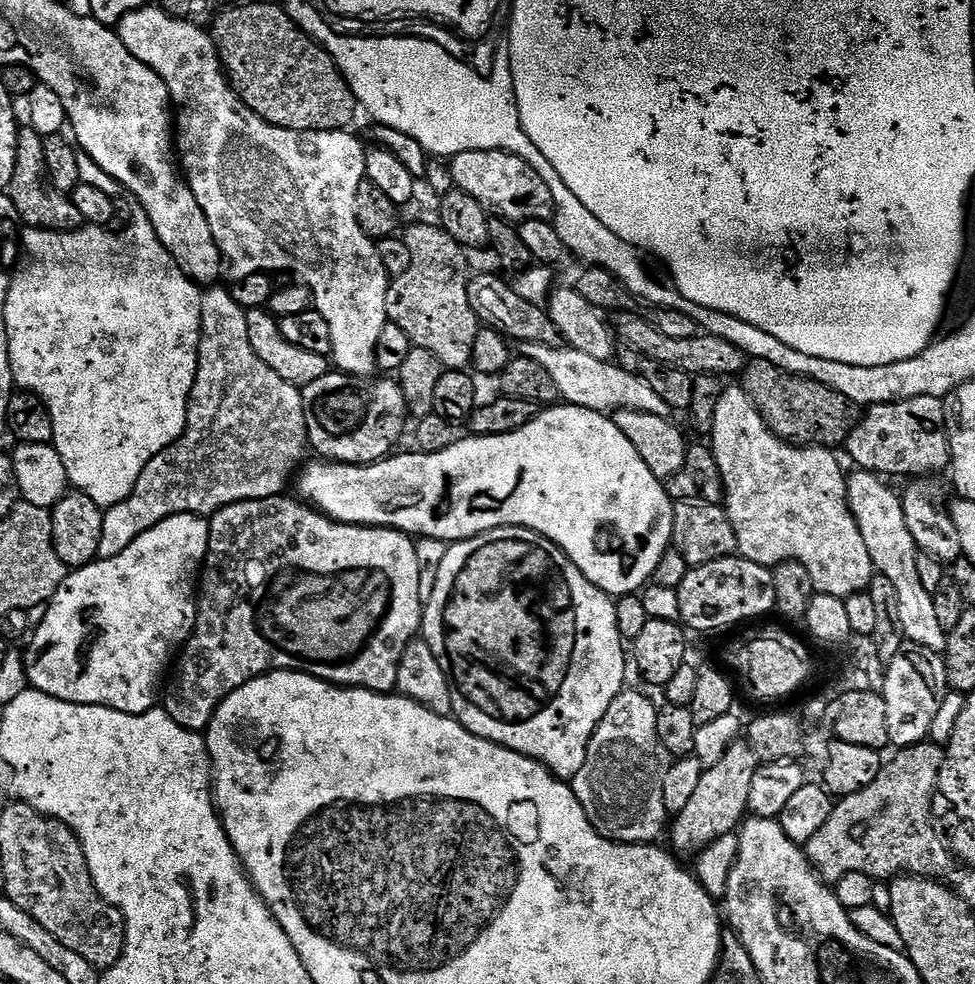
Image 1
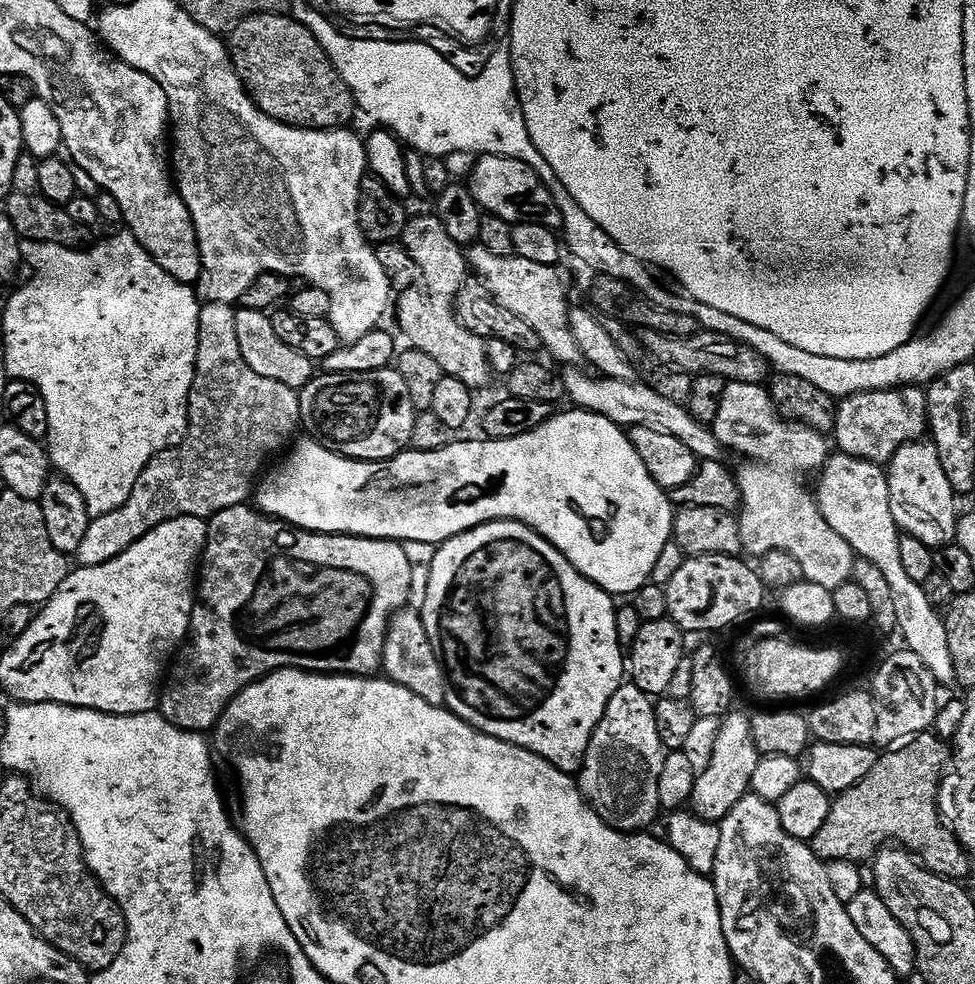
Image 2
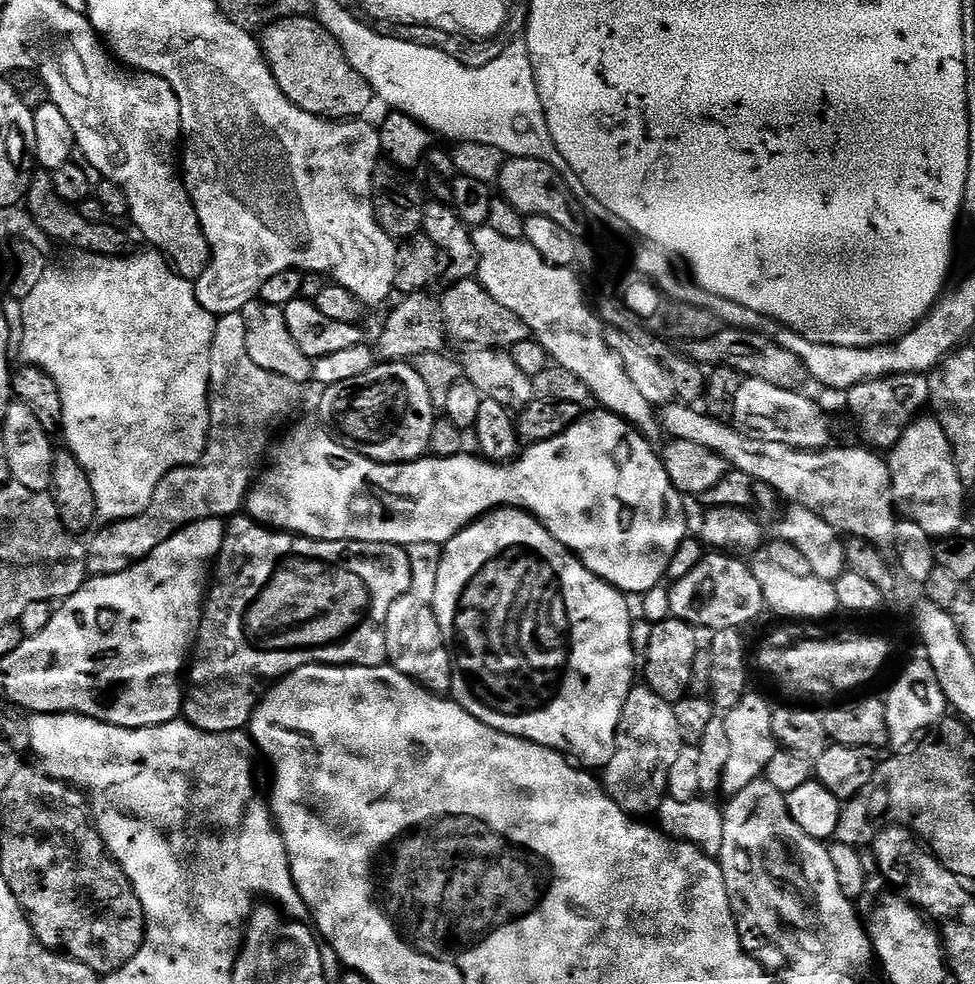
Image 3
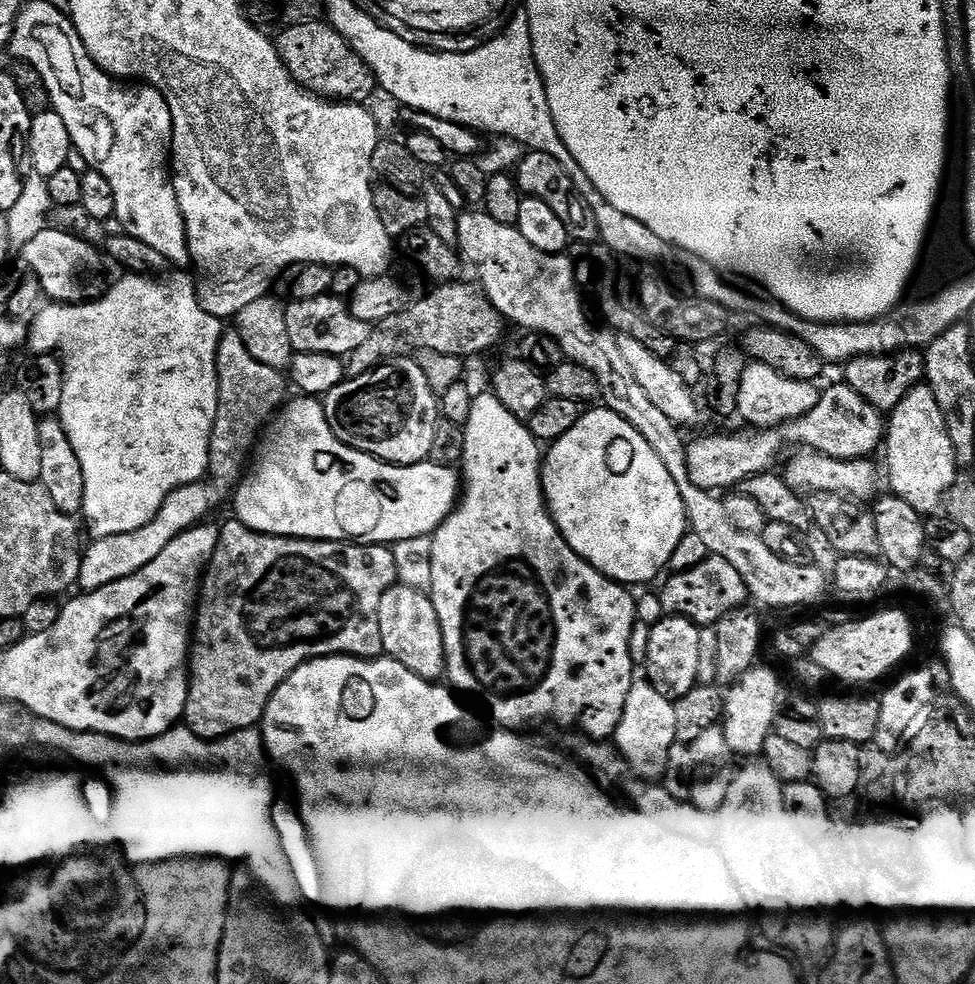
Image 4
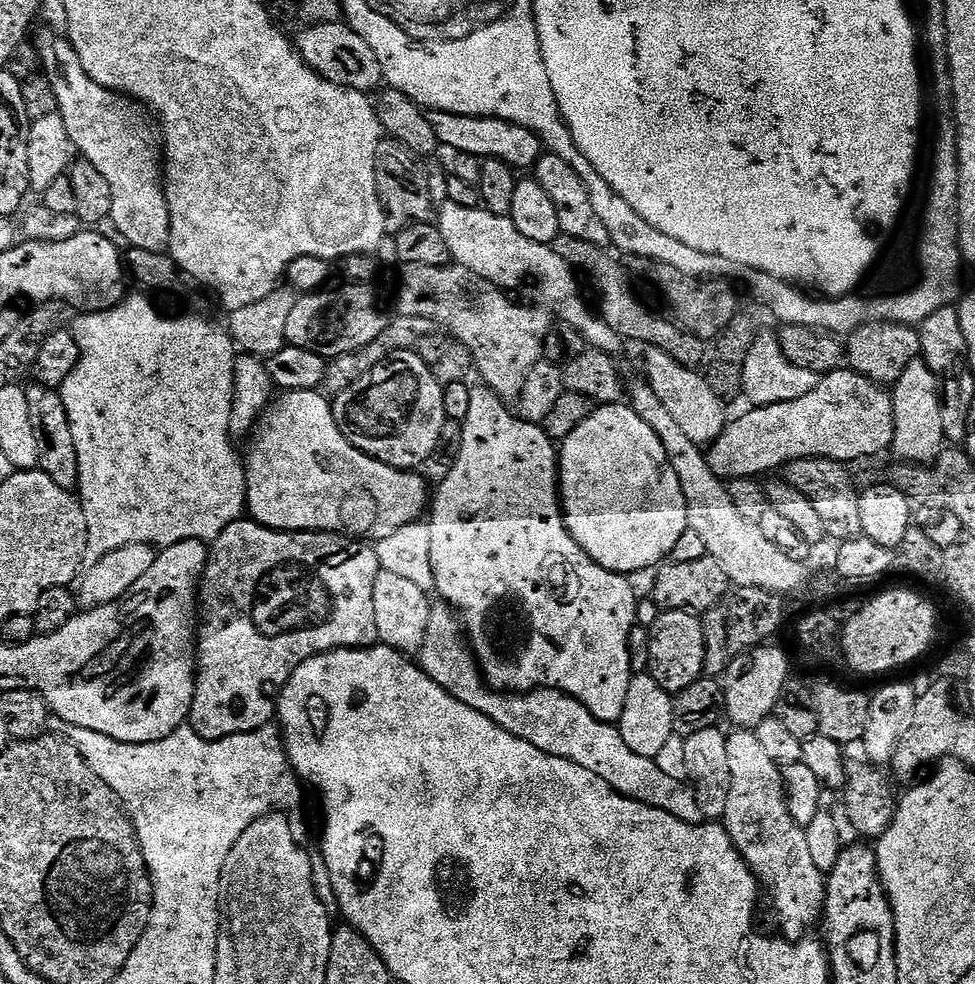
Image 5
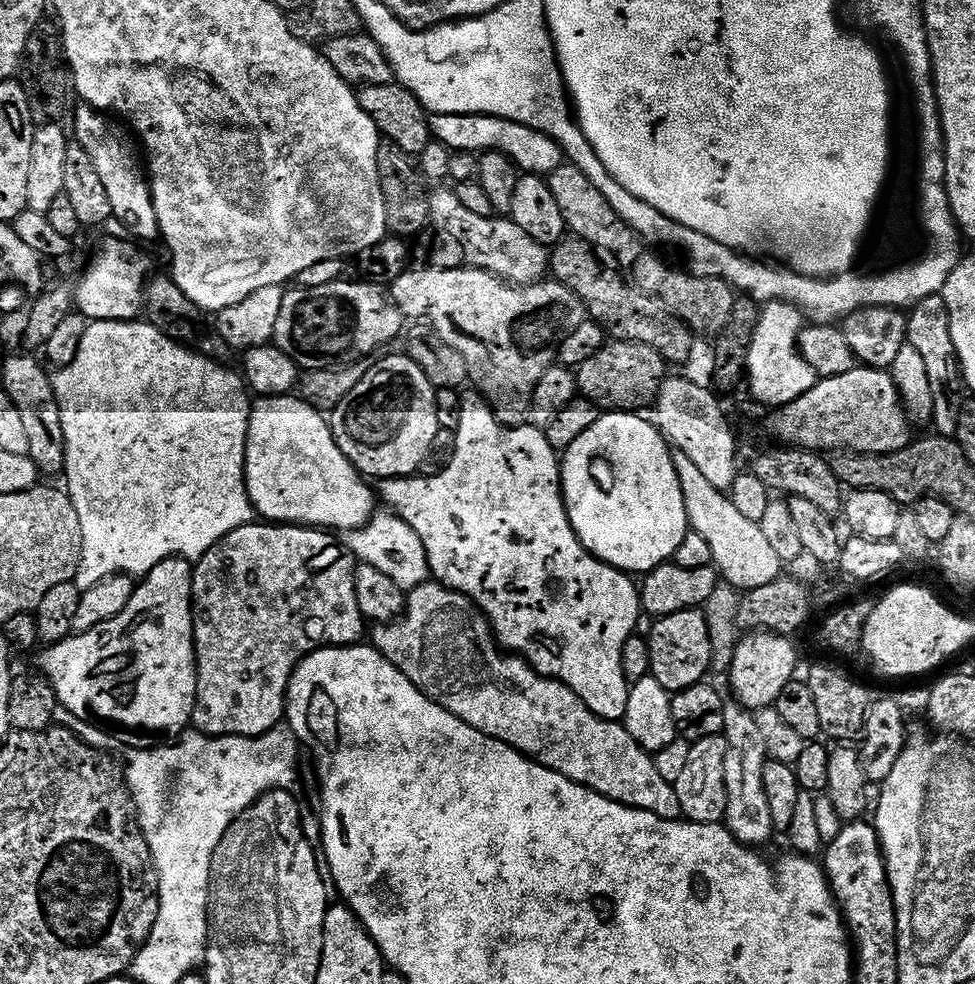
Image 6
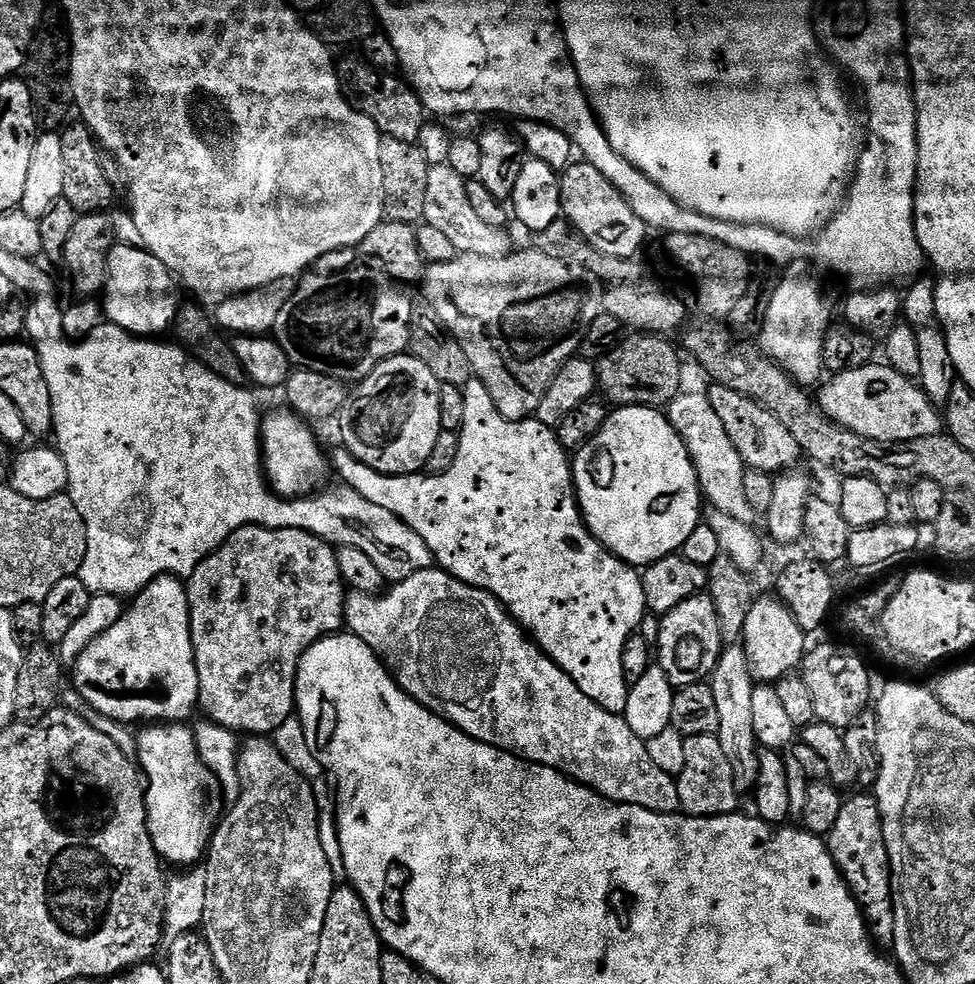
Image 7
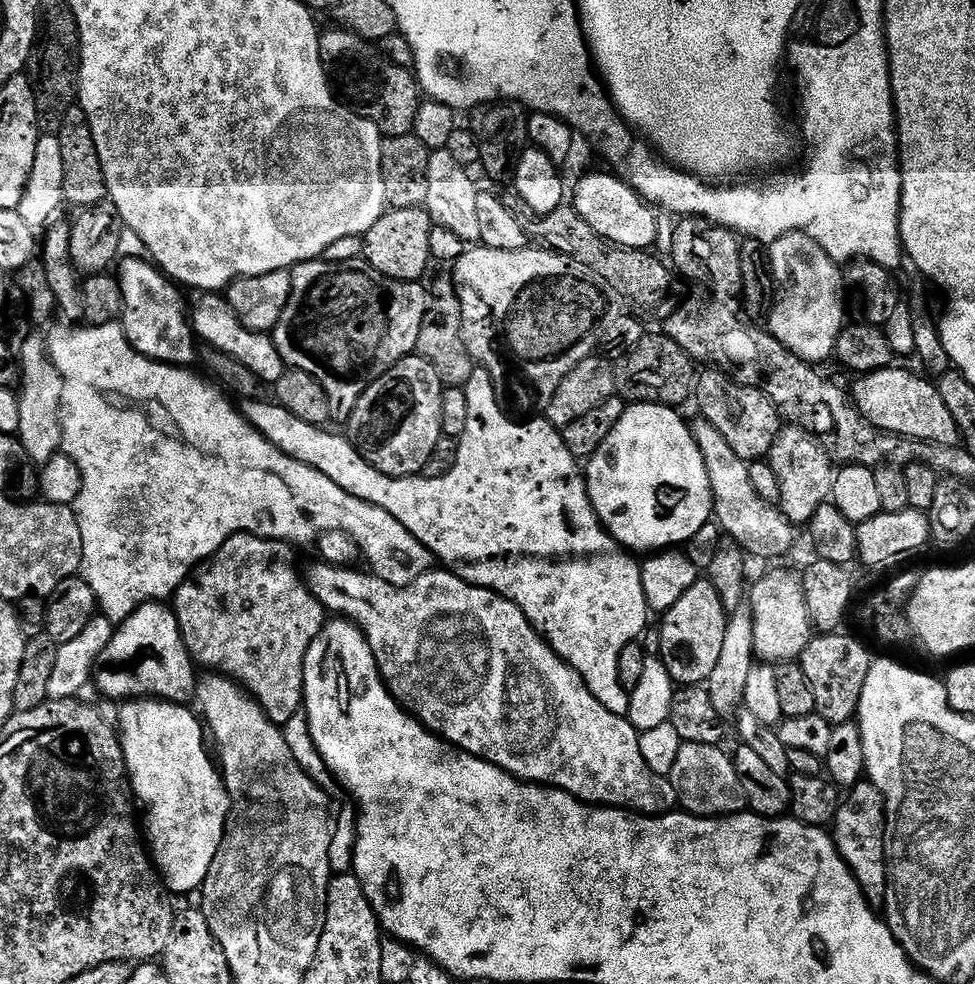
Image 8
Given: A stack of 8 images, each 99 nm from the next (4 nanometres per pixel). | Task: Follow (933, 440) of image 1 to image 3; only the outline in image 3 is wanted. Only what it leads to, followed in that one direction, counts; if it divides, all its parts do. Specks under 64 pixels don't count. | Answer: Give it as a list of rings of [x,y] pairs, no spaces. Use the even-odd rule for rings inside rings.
[[[919,372],[879,376],[876,380],[858,382],[846,392],[848,408],[860,427],[861,438],[865,440],[861,441],[876,450],[891,450],[899,442],[908,424],[925,411],[929,394],[928,376]]]

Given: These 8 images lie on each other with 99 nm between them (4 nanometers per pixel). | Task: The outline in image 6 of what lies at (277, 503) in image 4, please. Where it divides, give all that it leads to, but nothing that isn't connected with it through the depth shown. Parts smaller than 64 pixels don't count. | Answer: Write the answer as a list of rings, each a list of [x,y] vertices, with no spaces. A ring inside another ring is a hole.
[[[295,395],[286,396],[265,396],[255,401],[257,404],[251,405],[248,412],[248,435],[244,449],[246,450],[246,462],[244,463],[244,481],[248,487],[248,497],[252,500],[252,507],[257,513],[260,512],[265,521],[279,522],[285,526],[311,526],[317,530],[336,530],[332,528],[341,528],[344,534],[352,531],[353,528],[363,528],[373,516],[377,515],[378,496],[367,479],[360,475],[355,464],[342,454],[342,450],[336,445],[335,438],[332,437],[332,425],[326,419],[325,413],[317,408],[311,408],[306,401],[297,398]]]

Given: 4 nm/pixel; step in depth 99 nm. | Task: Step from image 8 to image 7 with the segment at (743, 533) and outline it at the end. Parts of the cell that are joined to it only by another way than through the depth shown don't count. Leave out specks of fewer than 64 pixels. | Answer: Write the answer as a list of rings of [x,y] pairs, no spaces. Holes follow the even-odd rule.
[[[685,391],[667,405],[666,415],[690,454],[703,499],[707,503],[709,500],[712,508],[722,510],[722,514],[751,525],[758,513],[746,502],[746,489],[742,487],[745,466],[738,450],[734,450],[734,442],[730,442],[730,434],[726,434],[726,426],[722,426],[714,406],[710,406],[708,395]]]

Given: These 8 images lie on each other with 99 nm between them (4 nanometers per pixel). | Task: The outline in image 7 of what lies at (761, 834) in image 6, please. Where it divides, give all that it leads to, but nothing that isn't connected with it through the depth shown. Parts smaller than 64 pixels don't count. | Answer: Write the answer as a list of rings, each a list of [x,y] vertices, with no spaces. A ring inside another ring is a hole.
[[[743,643],[727,645],[721,652],[710,683],[714,690],[714,702],[718,705],[718,735],[722,751],[730,758],[734,770],[736,788],[744,794],[755,789],[758,774],[758,745],[754,734],[754,706],[750,703],[754,681],[750,674],[750,662],[746,662]]]

